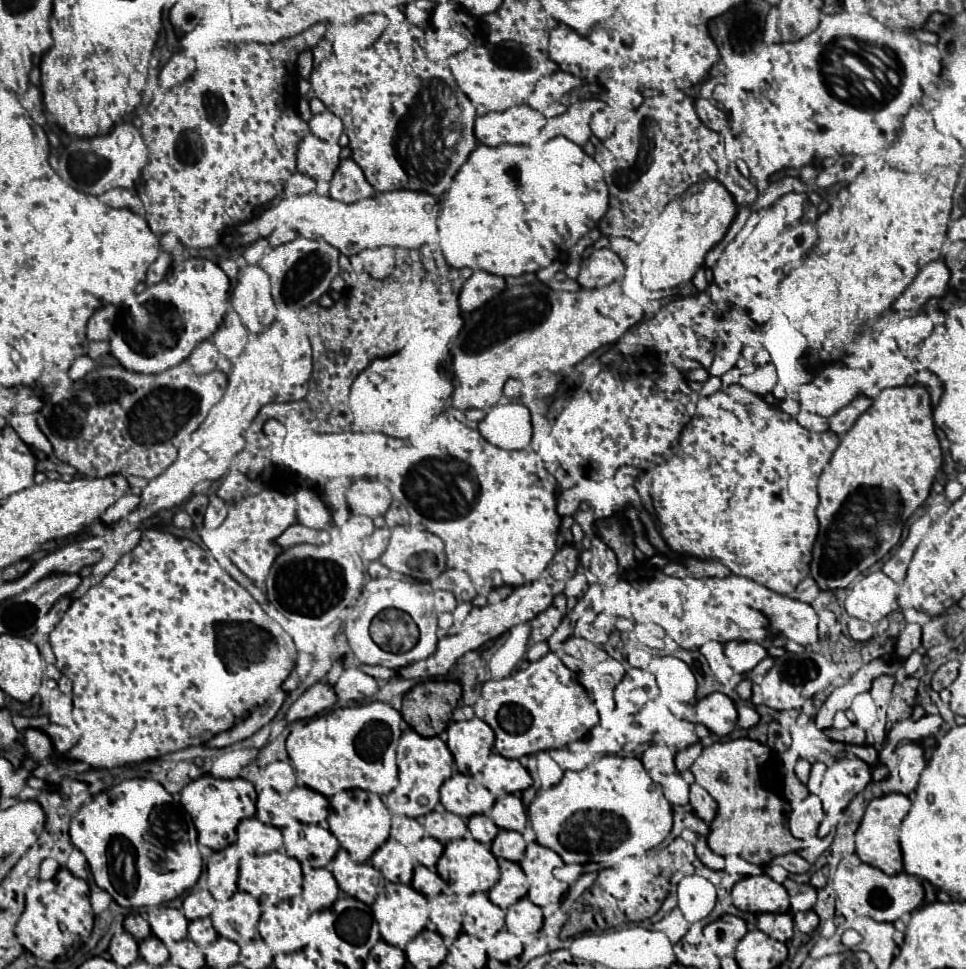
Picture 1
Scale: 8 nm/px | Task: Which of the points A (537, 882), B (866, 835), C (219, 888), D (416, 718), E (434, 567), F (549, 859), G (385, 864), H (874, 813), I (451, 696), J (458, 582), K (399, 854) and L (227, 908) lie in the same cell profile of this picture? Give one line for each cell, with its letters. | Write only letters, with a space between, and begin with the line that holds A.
A F
B H
C
D I
E
G K
J
L

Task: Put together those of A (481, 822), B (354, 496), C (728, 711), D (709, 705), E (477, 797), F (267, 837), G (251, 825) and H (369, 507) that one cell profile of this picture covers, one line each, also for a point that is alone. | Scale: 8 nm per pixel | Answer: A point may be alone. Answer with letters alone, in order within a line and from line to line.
A
B H
C D
E
F G

